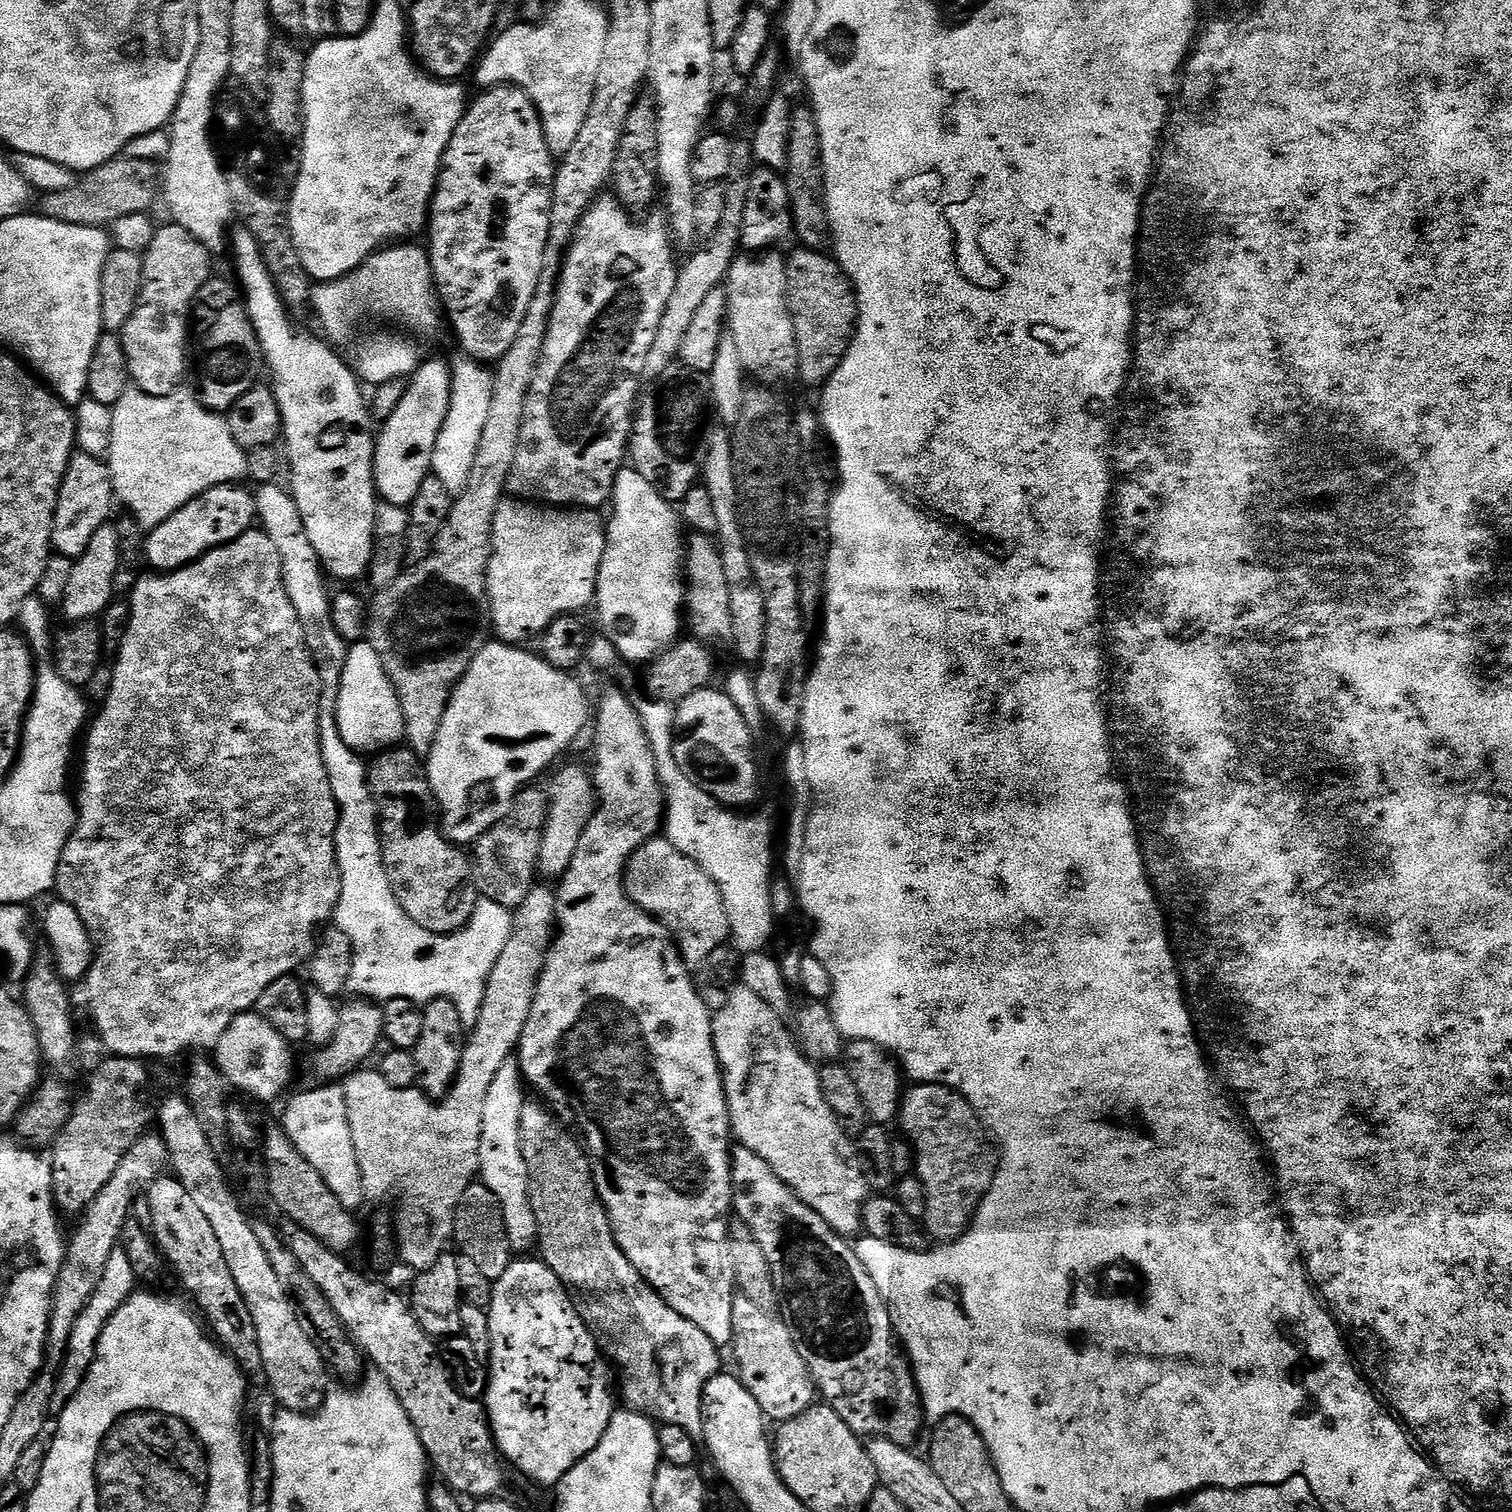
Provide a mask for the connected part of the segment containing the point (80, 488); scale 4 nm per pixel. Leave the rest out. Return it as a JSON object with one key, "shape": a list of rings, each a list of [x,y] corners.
{"shape":[[[79,450],[72,453],[64,481],[58,494],[54,526],[52,527],[52,546],[58,553],[75,558],[81,556],[90,546],[90,538],[98,534],[103,524],[109,523],[114,497],[112,479],[107,463],[101,457],[91,456]]]}

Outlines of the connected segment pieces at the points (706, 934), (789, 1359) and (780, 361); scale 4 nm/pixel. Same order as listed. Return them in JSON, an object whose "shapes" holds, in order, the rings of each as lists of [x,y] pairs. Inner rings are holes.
{"shapes":[[[[647,840],[628,861],[624,886],[638,907],[668,927],[689,969],[700,969],[714,950],[729,943],[728,915],[718,886],[698,862],[682,855],[671,840]]],[[[738,1294],[733,1307],[732,1348],[738,1362],[740,1380],[757,1399],[767,1419],[781,1424],[804,1413],[815,1403],[816,1387],[812,1372],[793,1340],[791,1327],[775,1313]],[[782,1320],[782,1321],[781,1321]]],[[[769,250],[759,254],[740,254],[730,266],[726,281],[728,294],[727,331],[734,338],[734,346],[738,346],[738,355],[742,358],[742,366],[749,377],[757,376],[757,381],[768,386],[776,386],[779,380],[793,380],[798,376],[798,346],[794,338],[794,322],[788,309],[788,283],[786,282],[786,263],[779,251]]]]}

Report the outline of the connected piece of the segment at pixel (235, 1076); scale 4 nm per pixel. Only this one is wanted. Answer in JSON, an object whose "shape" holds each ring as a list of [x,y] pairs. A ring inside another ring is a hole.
{"shape":[[[249,1010],[239,1012],[234,1022],[226,1026],[226,1034],[215,1046],[214,1061],[233,1089],[236,1087],[256,1100],[276,1100],[292,1084],[292,1048],[290,1041],[266,1018]]]}

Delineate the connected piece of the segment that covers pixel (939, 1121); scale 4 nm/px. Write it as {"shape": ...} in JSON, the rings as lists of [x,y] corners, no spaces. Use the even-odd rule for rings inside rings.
{"shape":[[[913,1083],[905,1091],[900,1102],[898,1125],[914,1153],[914,1172],[926,1186],[926,1214],[922,1221],[927,1235],[936,1242],[957,1240],[960,1235],[972,1225],[972,1218],[976,1215],[982,1198],[990,1190],[996,1177],[998,1156],[988,1145],[989,1137],[986,1129],[976,1117],[976,1112],[966,1102],[961,1092],[956,1092],[944,1084]]]}

